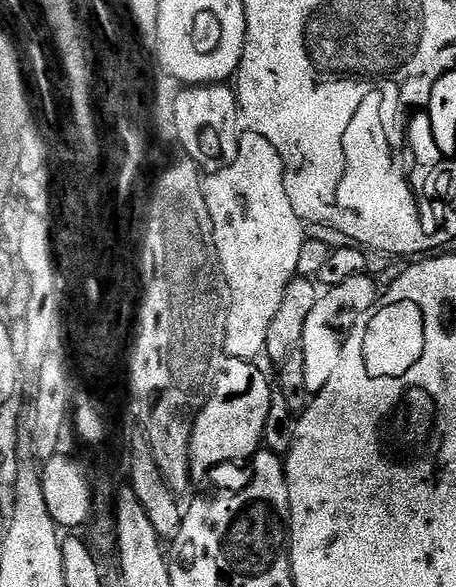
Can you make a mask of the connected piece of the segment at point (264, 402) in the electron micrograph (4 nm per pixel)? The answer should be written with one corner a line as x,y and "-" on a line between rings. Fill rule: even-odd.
232,359
226,363
227,372
214,377
207,403
195,417
195,429
191,435
191,467
196,473
207,472
230,460
250,461
264,443
263,431
269,416
272,381
271,384
267,381
258,363

